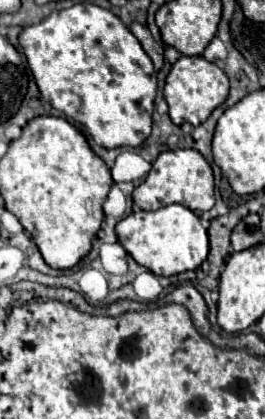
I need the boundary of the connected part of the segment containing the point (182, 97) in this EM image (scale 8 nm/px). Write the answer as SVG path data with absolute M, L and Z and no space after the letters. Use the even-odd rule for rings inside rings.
M180 56L176 64L172 66L168 78L166 78L166 88L164 88L164 98L170 106L168 114L170 120L180 126L182 122L188 122L192 126L202 124L216 106L220 106L226 96L228 96L228 78L222 68L214 66L212 62L204 60L202 56Z

